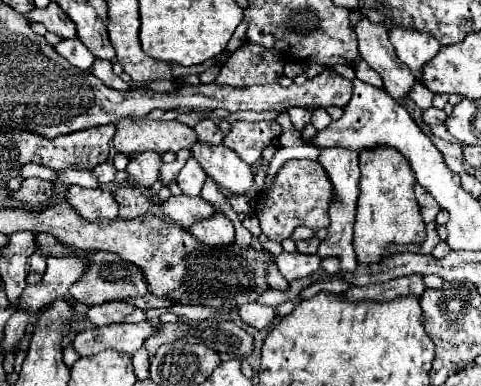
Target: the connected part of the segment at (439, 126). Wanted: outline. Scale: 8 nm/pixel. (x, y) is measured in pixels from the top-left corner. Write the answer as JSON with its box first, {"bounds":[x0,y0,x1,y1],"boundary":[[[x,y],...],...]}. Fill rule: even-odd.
{"bounds":[423,107,453,141],"boundary":[[[435,107],[423,111],[423,123],[431,129],[431,133],[433,133],[435,137],[445,139],[445,141],[453,141],[451,135],[447,135],[447,131],[443,131],[443,119],[445,119],[445,117],[447,117],[447,113],[441,111],[441,109],[435,109]]]}

